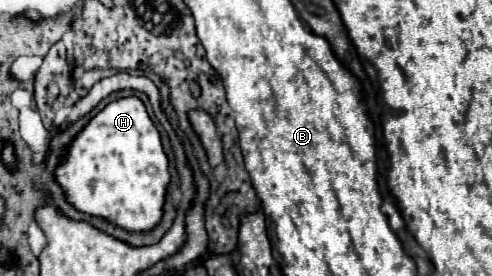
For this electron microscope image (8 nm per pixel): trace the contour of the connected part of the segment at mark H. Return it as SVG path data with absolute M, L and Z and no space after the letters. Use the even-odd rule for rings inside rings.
M136 96L112 100L104 106L66 146L66 154L60 158L54 170L56 182L62 186L66 200L84 214L104 218L118 228L130 232L150 232L164 216L166 190L170 184L168 156L162 146L162 136L152 122L146 106Z

